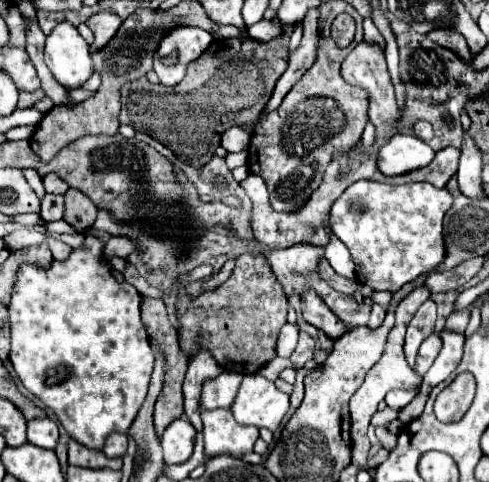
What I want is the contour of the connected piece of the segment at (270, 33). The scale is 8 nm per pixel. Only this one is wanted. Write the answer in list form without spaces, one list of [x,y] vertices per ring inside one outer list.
[[[261,19],[259,23],[247,27],[247,33],[255,39],[255,41],[273,41],[277,37],[283,35],[283,25],[281,23],[273,23],[267,19]]]

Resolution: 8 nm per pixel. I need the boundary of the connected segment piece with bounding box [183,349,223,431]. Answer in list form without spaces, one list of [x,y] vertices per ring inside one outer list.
[[[199,349],[187,367],[187,375],[185,375],[185,383],[183,383],[183,395],[185,395],[185,415],[189,419],[189,423],[201,431],[201,411],[199,411],[199,391],[201,385],[207,379],[215,379],[217,375],[221,375],[223,369],[215,363],[215,359],[211,357],[209,351]]]

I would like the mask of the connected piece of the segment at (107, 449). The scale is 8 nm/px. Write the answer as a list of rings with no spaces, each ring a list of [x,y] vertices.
[[[111,433],[105,441],[103,453],[107,457],[123,457],[123,453],[127,451],[127,433]]]

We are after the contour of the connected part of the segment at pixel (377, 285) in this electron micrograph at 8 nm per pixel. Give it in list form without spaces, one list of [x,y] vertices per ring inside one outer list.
[[[357,181],[335,201],[331,209],[331,231],[349,249],[357,281],[375,291],[393,293],[443,263],[443,217],[451,209],[451,203],[451,193],[431,183],[385,185]]]

